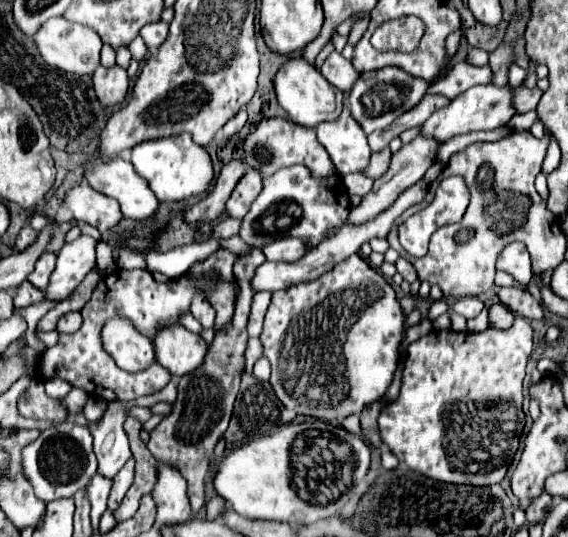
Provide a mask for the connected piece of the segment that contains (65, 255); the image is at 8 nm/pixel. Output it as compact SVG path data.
M81 235L73 243L65 243L57 255L57 267L45 289L45 301L63 301L95 267L95 239Z

